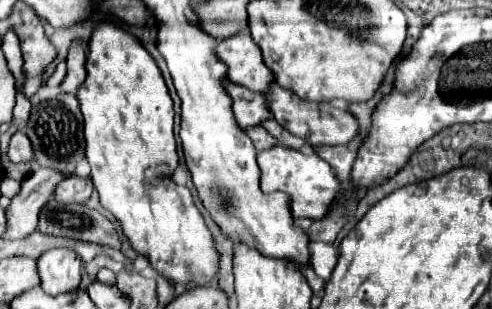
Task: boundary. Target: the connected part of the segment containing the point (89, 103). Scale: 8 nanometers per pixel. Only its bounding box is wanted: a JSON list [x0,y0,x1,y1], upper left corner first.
[78,22,220,286]

